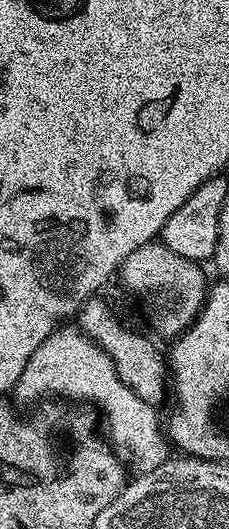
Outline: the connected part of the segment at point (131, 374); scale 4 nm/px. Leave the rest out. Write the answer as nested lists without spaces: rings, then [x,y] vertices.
[[[94,296],[81,307],[79,311],[79,329],[82,334],[86,334],[90,340],[100,350],[107,352],[111,360],[115,363],[115,372],[127,384],[127,388],[150,404],[158,404],[167,394],[167,362],[161,354],[144,338],[141,334],[136,334],[133,330],[128,330],[119,319],[113,315],[113,310],[101,299],[101,296]]]

